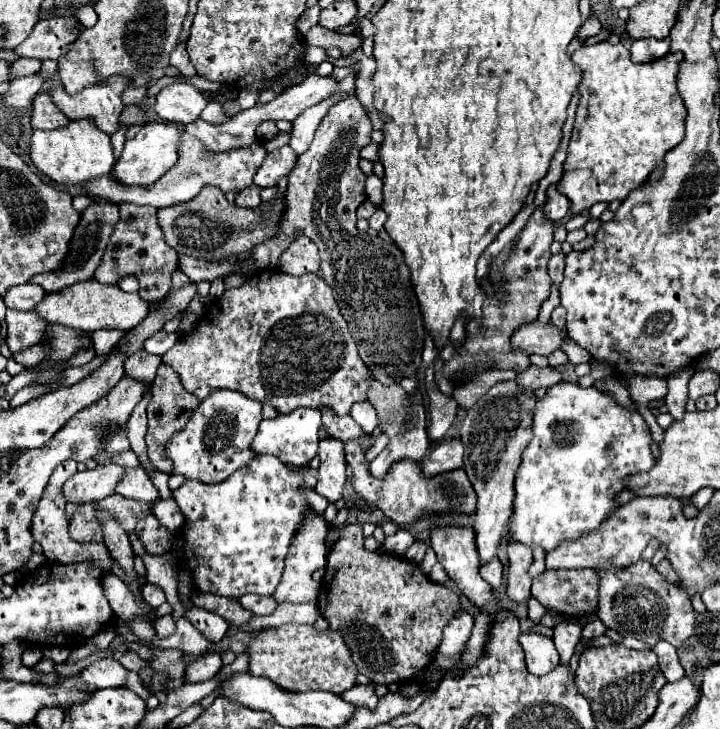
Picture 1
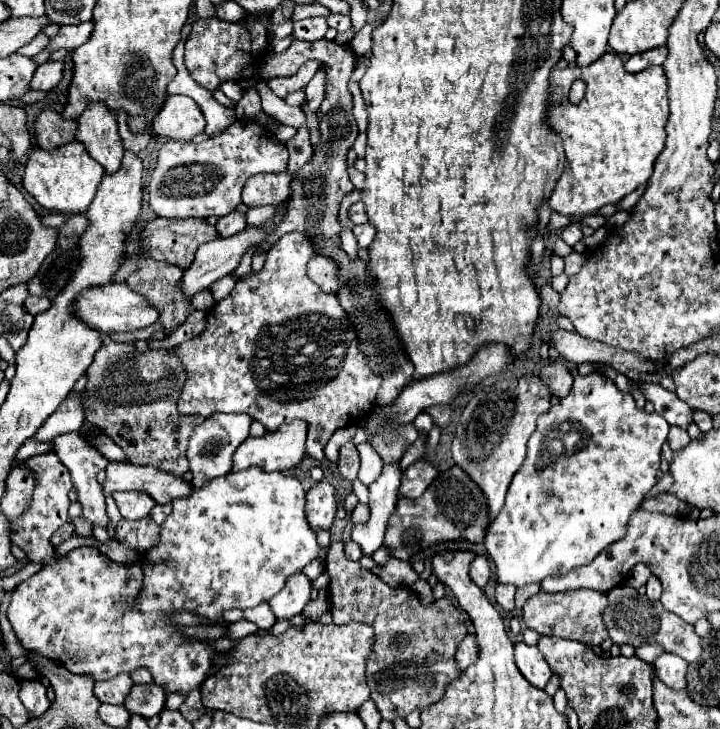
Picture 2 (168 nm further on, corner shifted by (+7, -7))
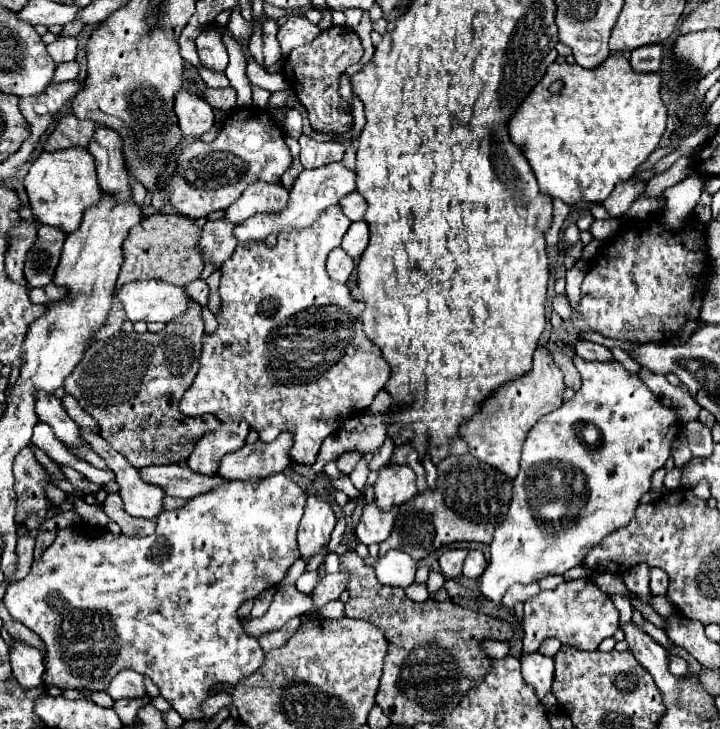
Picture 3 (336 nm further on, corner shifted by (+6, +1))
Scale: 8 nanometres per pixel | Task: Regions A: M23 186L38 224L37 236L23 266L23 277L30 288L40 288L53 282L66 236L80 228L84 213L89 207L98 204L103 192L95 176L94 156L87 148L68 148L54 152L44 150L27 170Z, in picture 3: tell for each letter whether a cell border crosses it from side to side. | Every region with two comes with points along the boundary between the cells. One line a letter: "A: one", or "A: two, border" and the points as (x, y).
A: two, border (38, 225), (40, 223), (57, 227), (66, 235)

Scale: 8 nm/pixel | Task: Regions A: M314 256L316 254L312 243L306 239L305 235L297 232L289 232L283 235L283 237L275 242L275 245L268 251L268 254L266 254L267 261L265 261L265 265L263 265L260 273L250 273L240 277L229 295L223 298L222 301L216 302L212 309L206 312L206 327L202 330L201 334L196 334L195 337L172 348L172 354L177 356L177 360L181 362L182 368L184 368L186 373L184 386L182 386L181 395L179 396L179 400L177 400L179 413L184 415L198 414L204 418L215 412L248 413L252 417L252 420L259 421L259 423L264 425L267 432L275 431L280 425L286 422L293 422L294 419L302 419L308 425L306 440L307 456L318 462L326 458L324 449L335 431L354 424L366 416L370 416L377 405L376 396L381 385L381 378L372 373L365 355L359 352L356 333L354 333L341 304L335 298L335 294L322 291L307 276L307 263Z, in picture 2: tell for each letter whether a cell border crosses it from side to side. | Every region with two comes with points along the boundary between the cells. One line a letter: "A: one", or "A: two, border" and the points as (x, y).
A: one

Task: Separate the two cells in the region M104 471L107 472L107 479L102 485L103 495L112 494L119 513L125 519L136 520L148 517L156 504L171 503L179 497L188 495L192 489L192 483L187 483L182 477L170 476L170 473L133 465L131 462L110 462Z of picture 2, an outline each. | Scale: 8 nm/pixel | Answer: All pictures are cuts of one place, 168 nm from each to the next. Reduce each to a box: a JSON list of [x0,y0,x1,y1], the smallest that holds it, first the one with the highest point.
[[102,462,192,505],[112,491,156,520]]

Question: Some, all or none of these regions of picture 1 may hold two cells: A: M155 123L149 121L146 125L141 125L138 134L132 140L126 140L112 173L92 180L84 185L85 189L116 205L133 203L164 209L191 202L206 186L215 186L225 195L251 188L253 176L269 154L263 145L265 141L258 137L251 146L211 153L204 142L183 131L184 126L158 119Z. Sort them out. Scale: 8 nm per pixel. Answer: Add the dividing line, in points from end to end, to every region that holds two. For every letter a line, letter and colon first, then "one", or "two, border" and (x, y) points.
A: two, border (183, 131), (178, 139), (175, 162), (152, 183), (148, 185), (124, 185), (110, 175)

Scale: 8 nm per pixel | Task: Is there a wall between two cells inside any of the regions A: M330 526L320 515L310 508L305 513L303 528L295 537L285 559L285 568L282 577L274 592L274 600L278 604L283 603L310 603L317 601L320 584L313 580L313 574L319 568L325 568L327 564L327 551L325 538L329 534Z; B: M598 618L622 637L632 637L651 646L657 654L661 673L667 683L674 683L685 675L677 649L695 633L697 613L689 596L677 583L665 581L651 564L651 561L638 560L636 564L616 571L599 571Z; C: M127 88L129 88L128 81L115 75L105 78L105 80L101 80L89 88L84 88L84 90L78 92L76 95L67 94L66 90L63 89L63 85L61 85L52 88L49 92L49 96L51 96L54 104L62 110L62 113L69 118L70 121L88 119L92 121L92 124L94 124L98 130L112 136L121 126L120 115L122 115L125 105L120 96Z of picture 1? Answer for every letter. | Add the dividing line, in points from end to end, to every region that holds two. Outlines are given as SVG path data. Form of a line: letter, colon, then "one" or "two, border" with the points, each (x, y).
A: one
B: two, border (651, 647), (659, 640), (665, 640), (677, 648)
C: one

